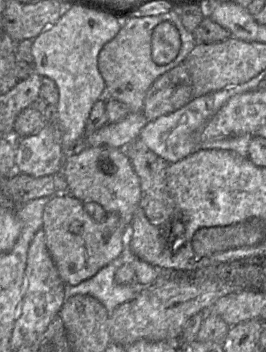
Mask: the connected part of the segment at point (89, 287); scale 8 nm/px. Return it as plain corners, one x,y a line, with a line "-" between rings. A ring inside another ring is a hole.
110,262
102,267
95,275
82,281
78,285
69,285
64,283
64,301
74,295
89,295
99,300
110,314
119,305
134,299
138,294
139,289
143,288
139,287
138,283
136,282
136,278
135,283
116,283
114,279
116,270
117,268
115,265

